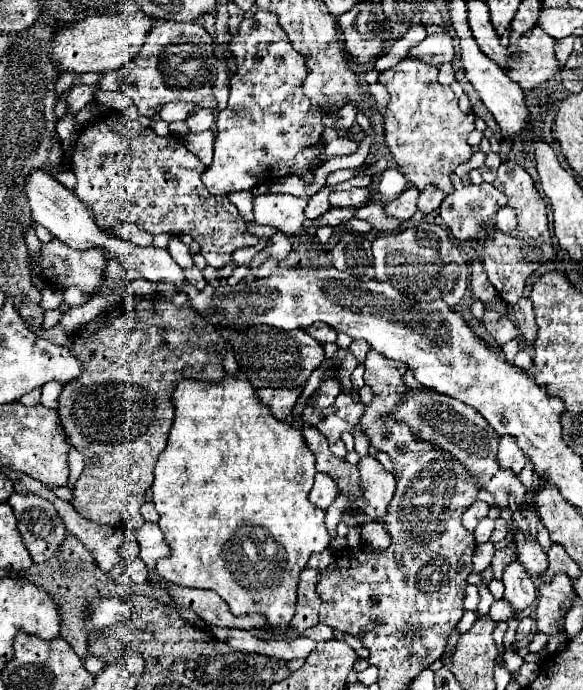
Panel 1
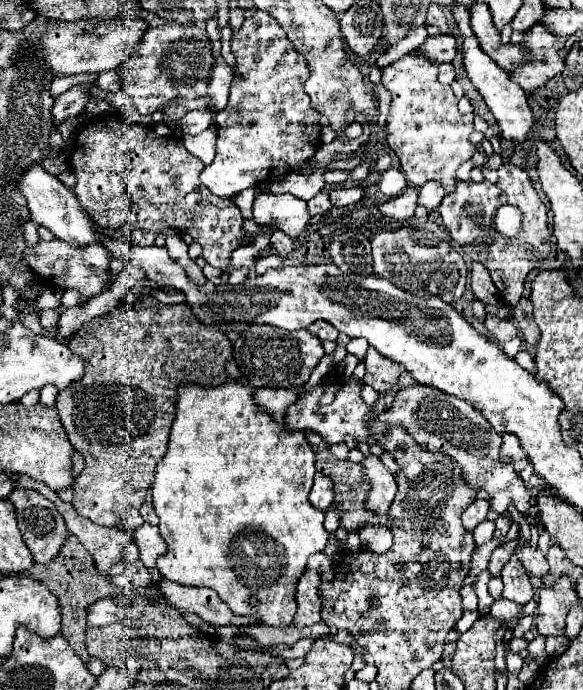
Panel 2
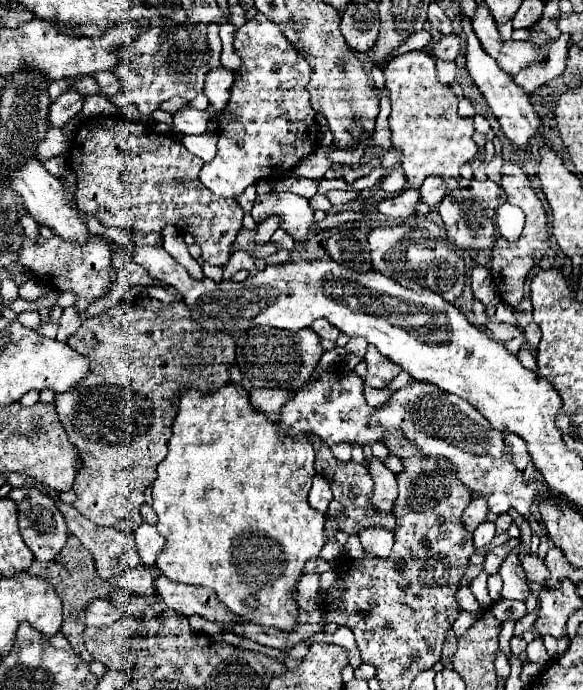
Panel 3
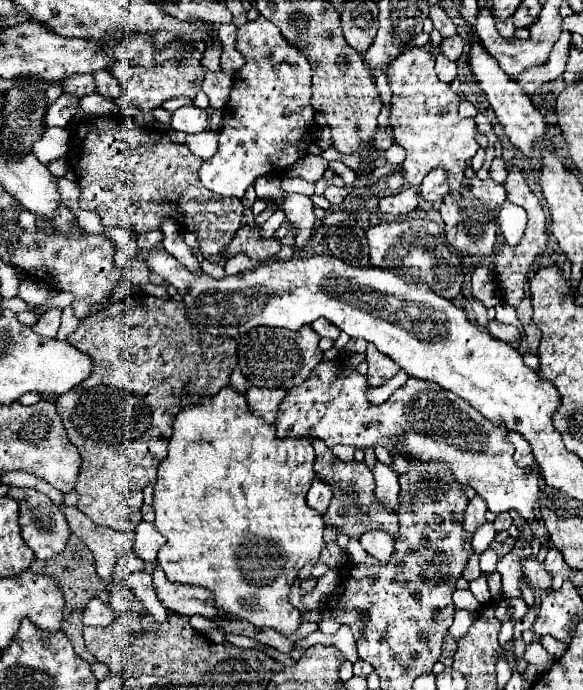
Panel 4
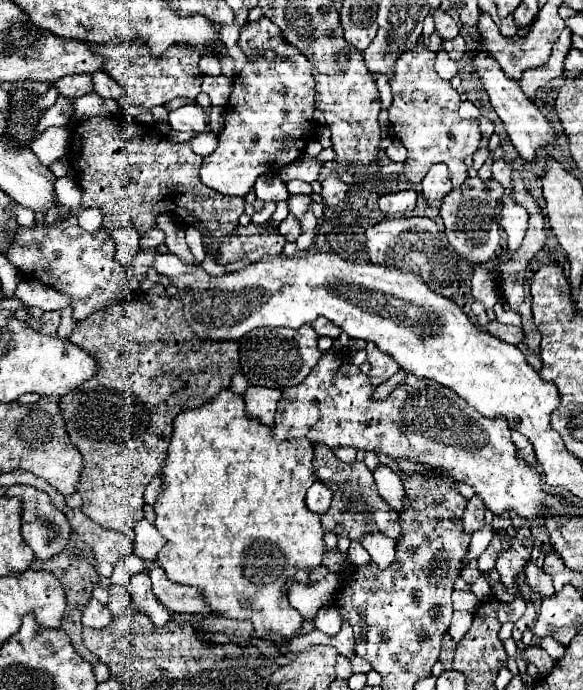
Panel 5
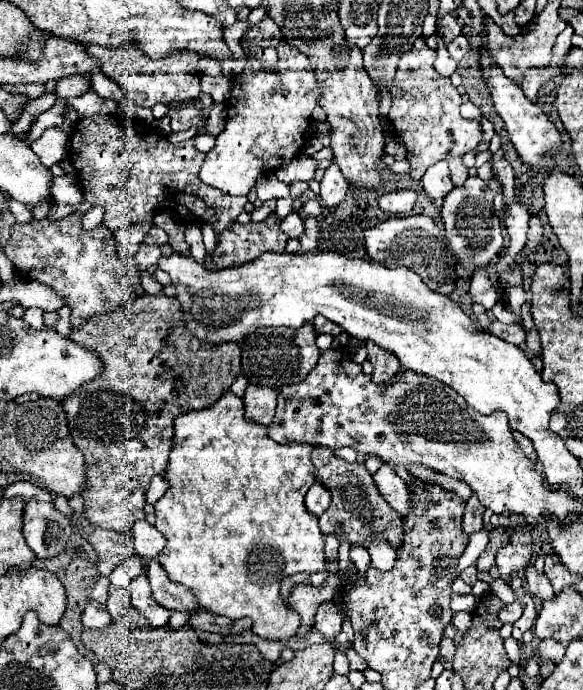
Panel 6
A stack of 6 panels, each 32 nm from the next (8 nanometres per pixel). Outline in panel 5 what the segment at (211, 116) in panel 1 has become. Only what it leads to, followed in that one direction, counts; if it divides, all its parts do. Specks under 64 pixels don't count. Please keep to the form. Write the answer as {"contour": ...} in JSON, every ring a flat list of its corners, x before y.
{"contour":[[190,104,190,106,182,106,174,112,170,112,170,126,174,130,188,130,188,132,204,132,206,130,206,122,208,116,206,112,196,106,196,104]]}

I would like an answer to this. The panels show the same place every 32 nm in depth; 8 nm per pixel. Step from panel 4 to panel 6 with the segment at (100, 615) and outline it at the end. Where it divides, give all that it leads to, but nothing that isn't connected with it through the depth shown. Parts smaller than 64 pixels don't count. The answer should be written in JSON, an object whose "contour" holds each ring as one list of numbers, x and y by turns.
{"contour":[[90,600,82,614,84,628,106,628,112,622,110,612,104,608,104,604,98,604,96,600]]}

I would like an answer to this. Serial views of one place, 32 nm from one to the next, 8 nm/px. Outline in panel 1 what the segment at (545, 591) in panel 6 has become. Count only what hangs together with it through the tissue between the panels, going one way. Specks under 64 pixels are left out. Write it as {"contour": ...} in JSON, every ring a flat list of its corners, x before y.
{"contour":[[520,530,514,532,514,544,516,544,516,556,518,562,530,572,530,574,542,574,546,570,546,554,542,552,540,544,532,536,524,536]]}

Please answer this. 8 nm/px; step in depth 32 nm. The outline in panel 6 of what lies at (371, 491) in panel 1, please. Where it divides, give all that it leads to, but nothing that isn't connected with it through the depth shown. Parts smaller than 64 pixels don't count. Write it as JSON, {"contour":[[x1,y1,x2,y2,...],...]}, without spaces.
{"contour":[[382,464,374,474,374,482,382,494,382,498,400,514,408,512,408,486,406,482,388,466]]}

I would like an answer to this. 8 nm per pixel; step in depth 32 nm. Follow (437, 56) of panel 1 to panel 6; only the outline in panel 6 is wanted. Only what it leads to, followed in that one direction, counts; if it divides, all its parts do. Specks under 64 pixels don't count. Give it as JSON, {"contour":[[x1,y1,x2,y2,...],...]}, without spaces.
{"contour":[[460,34,456,40,446,42,446,48,448,48,448,52,450,52,450,56,452,56,454,60,462,60,462,58,470,52,468,38,466,38,466,36,462,36,462,34]]}

